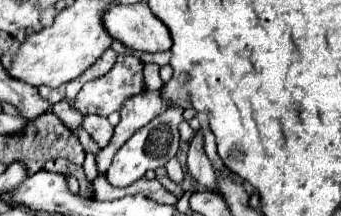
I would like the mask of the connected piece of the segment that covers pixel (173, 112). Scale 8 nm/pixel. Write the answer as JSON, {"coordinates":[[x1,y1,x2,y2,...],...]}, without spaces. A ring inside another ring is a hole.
{"coordinates":[[167,107,161,115,157,115,153,121,149,121,143,129,139,129,113,157,113,163,107,171,107,181,113,187,127,187,141,179,147,171,155,171,157,167,163,167,169,159,177,155,179,149,179,123,183,121,183,109,181,107]]}

